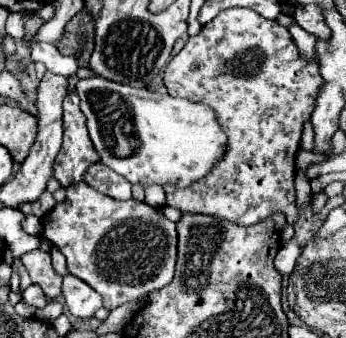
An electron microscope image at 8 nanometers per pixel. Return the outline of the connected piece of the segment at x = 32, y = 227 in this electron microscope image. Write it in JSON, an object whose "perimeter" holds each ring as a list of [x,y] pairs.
{"perimeter":[[[27,216],[23,222],[23,228],[31,236],[41,236],[41,220],[37,216]]]}

